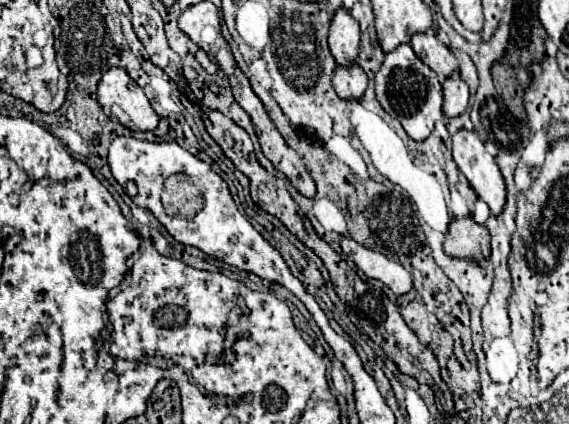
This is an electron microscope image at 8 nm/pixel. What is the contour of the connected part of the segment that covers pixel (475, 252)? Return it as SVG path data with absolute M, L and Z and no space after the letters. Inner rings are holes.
M471 216L455 218L449 224L443 250L455 258L477 260L489 252L489 230L477 224Z

